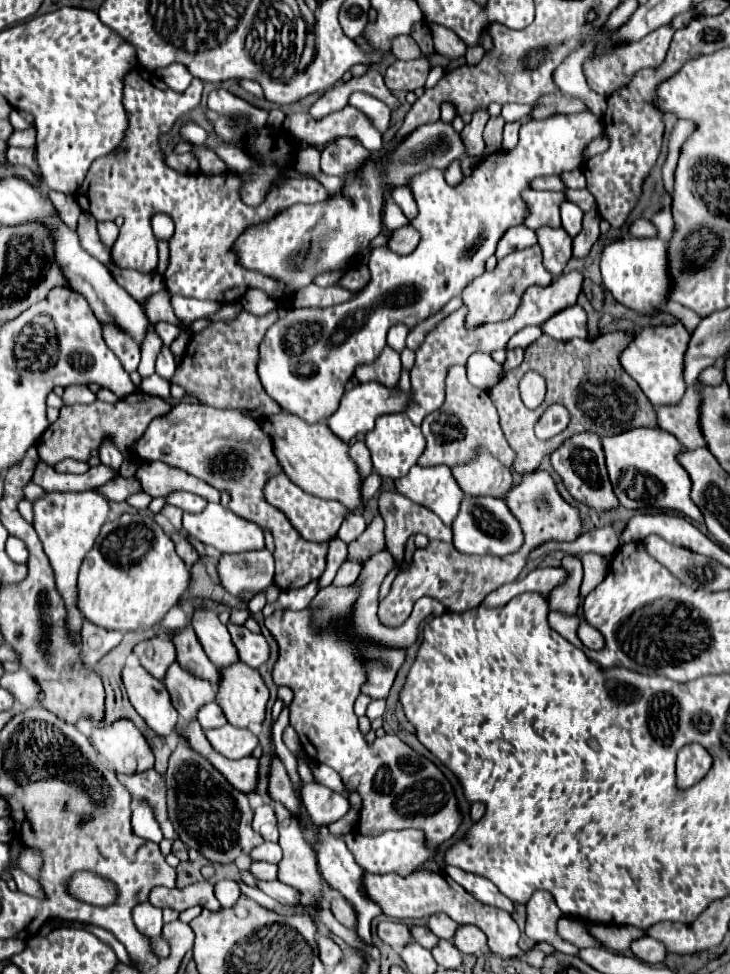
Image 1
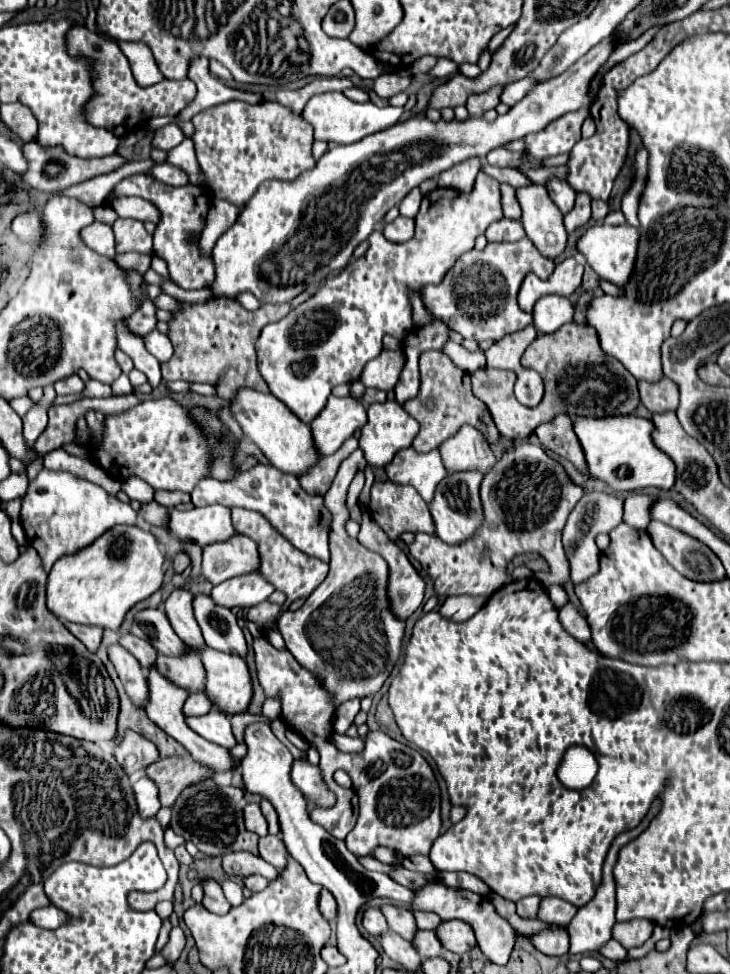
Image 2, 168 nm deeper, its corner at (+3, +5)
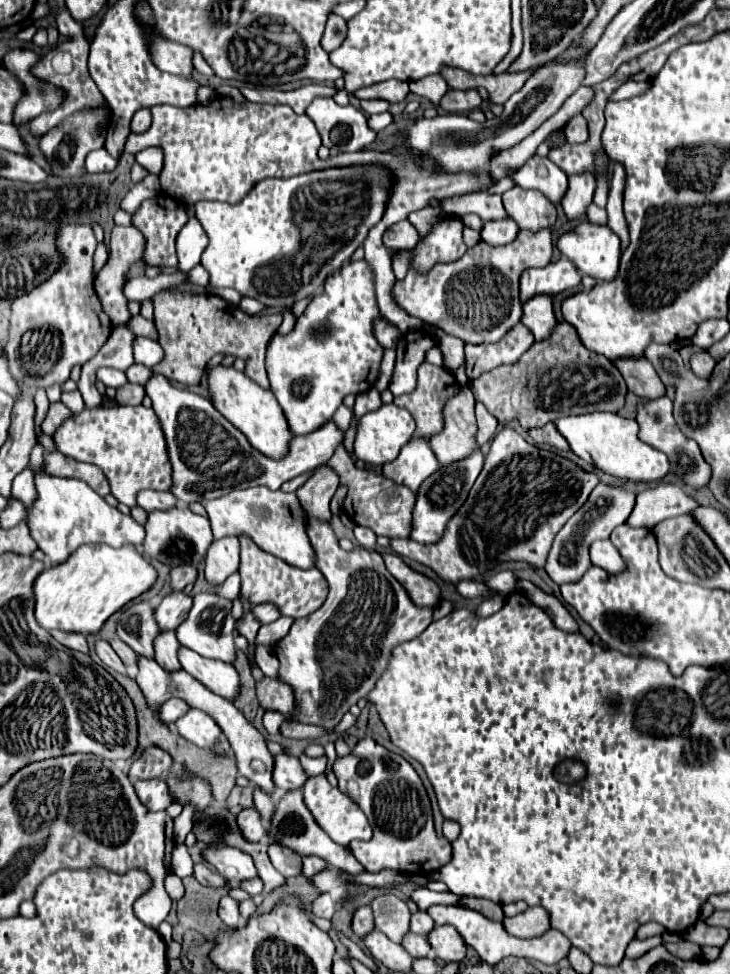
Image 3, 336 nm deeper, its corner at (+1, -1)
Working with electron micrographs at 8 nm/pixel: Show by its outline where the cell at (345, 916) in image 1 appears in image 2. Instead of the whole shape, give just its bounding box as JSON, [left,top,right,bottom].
[319,890,337,920]

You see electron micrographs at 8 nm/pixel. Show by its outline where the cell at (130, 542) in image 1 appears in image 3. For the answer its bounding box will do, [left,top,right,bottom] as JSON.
[35,544,157,634]

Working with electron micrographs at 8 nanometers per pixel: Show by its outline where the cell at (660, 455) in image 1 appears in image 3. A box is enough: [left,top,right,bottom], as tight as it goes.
[555,412,669,482]

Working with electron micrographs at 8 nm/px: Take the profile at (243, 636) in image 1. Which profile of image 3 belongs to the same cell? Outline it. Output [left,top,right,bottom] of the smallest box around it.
[177,594,237,662]

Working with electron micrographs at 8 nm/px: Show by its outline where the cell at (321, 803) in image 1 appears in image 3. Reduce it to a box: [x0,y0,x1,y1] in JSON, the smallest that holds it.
[273,754,309,794]

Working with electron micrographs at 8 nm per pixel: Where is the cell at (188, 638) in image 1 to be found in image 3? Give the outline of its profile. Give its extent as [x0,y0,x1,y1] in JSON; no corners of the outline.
[117,602,161,658]

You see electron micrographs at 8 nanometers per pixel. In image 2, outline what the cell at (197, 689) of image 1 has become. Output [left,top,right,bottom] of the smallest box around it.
[155,646,205,690]

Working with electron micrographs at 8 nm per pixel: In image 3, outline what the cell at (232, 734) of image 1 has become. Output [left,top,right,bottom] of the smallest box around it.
[175,708,223,748]

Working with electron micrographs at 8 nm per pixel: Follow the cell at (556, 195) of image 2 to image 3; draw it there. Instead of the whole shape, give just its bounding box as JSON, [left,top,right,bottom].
[511,156,567,204]

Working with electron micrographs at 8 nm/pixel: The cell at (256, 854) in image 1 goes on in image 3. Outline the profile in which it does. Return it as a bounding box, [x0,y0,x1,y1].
[267,842,301,878]

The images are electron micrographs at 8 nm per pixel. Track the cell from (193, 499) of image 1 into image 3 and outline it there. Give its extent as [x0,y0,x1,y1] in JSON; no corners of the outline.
[137,492,177,512]

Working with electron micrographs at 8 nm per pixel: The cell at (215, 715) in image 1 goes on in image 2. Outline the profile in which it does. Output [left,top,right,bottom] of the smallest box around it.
[183,694,211,716]

